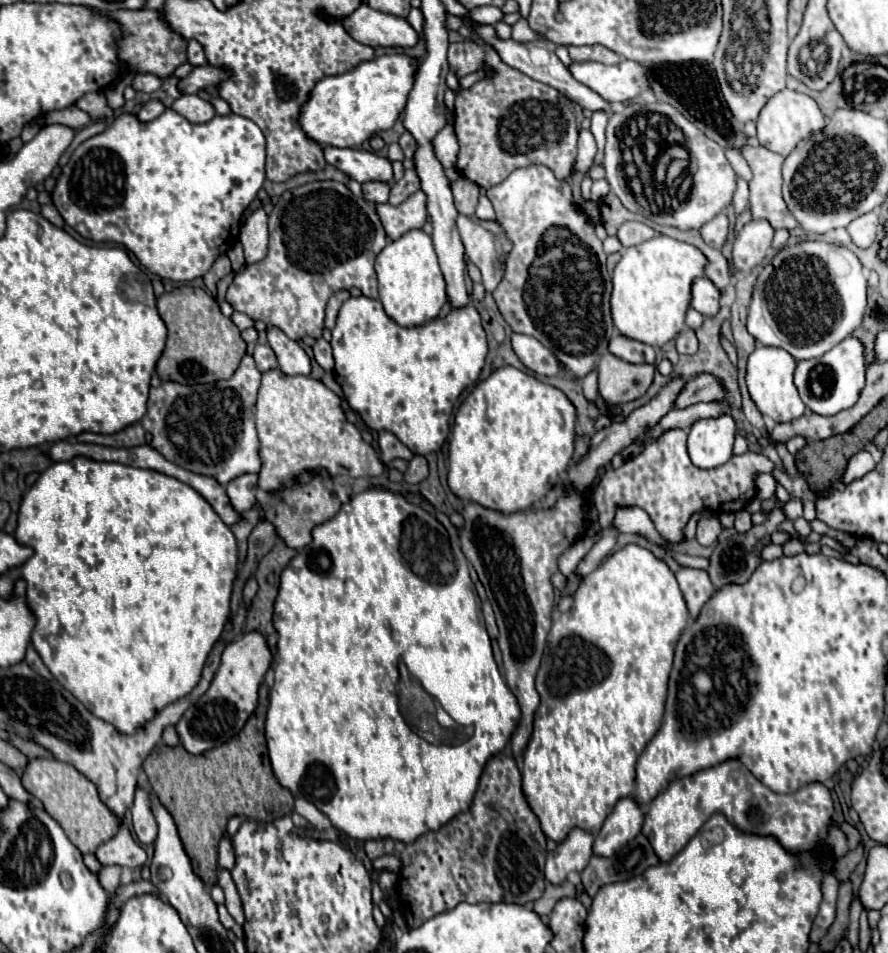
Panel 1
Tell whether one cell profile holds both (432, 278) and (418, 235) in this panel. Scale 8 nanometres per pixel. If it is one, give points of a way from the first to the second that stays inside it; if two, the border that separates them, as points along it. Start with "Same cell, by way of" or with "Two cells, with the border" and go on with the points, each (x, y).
Same cell, by way of (424, 272)

